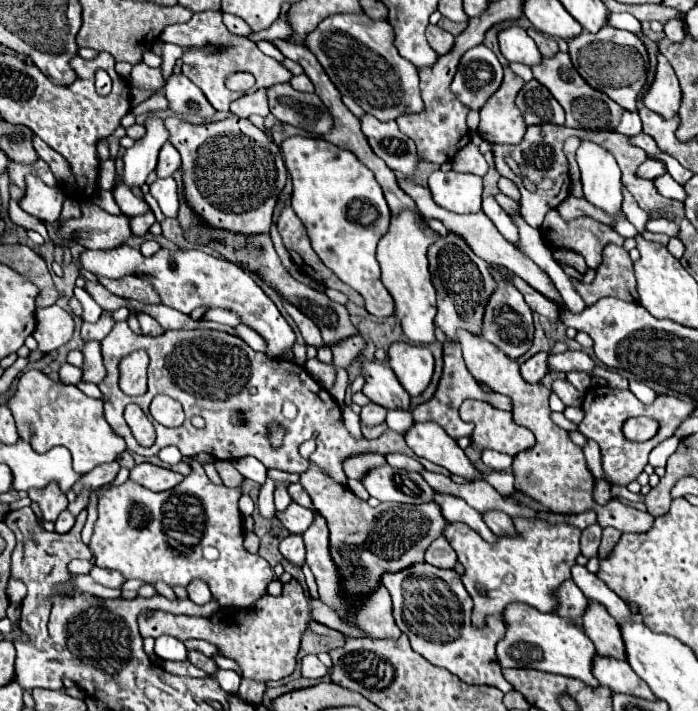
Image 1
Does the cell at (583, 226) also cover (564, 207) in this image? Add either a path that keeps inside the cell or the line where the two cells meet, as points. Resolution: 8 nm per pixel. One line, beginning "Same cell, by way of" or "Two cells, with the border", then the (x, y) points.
Two cells, with the border (557, 208), (565, 220), (588, 216), (593, 217), (604, 225), (612, 225)

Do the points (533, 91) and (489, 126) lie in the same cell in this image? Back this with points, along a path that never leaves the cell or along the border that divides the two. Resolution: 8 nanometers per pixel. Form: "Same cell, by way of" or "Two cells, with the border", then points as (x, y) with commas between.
Two cells, with the border (526, 83), (518, 93), (515, 102), (518, 109), (522, 112), (527, 126)

